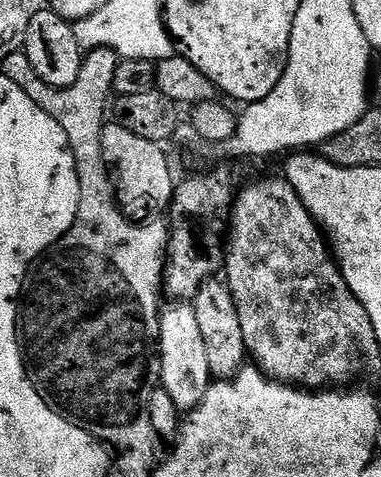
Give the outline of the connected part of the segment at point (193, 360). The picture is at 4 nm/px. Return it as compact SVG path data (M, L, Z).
M174 300L169 304L171 306L161 311L158 320L158 378L161 389L172 396L179 411L189 412L204 400L212 375L204 349L204 335L200 333L193 305L186 300Z

